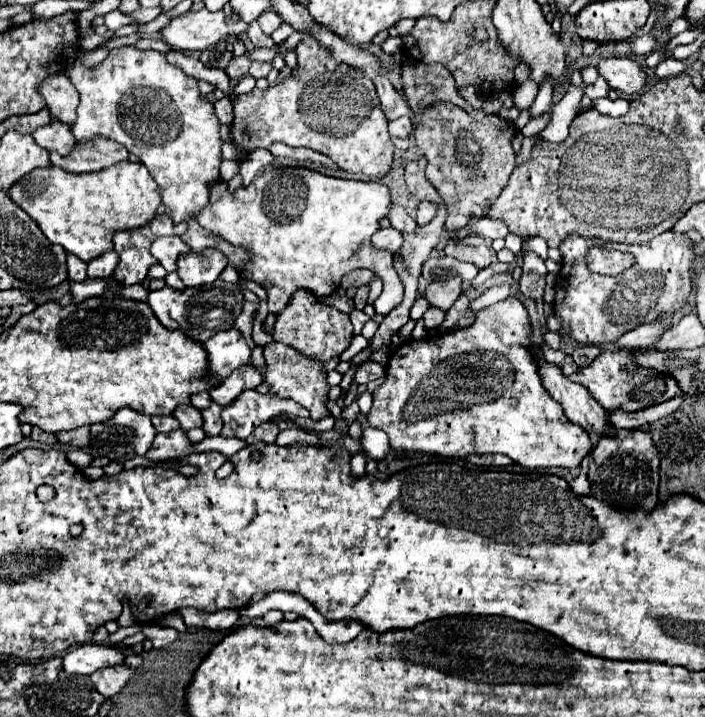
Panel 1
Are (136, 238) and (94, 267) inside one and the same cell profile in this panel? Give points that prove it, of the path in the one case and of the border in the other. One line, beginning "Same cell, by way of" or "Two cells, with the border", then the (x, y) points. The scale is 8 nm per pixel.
Two cells, with the border (113, 276), (113, 273), (115, 272), (117, 265), (119, 264), (118, 255), (117, 253), (115, 253), (114, 250)

